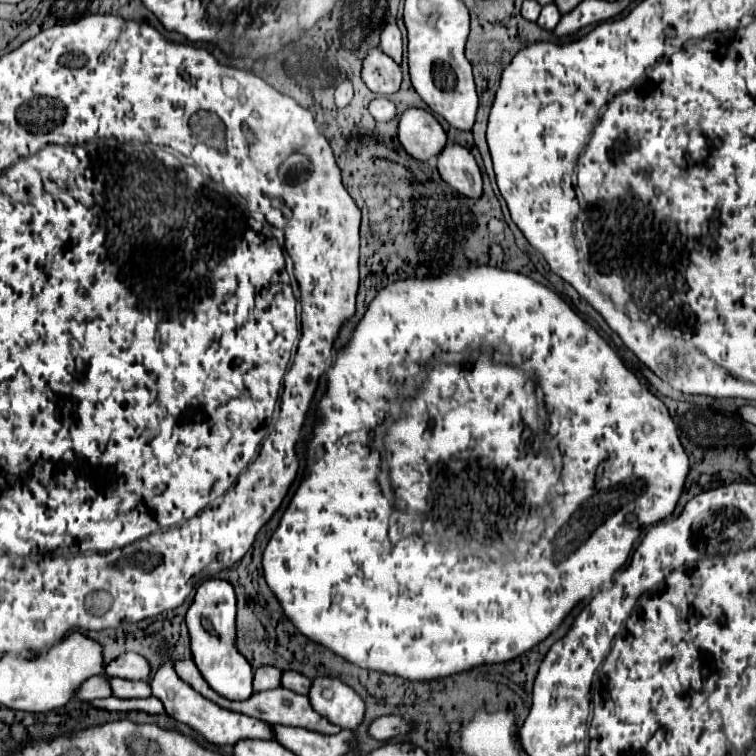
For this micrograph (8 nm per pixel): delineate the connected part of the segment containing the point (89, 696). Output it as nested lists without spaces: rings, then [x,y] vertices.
[[[89,677],[75,691],[75,699],[79,699],[79,701],[93,701],[93,699],[109,697],[109,695],[111,695],[111,687],[105,677]]]

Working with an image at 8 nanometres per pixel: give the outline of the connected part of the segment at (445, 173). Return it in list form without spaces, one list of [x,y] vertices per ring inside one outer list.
[[[449,143],[445,145],[443,153],[439,153],[437,169],[455,191],[467,195],[467,197],[479,197],[483,191],[483,179],[479,165],[471,151],[463,145]]]

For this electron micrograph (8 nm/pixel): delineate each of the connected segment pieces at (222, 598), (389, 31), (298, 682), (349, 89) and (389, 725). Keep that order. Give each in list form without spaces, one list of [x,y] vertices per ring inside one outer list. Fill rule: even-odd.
[[[209,579],[205,581],[193,599],[193,605],[187,611],[187,627],[191,637],[191,653],[193,661],[203,673],[205,681],[223,697],[231,697],[231,701],[243,701],[253,693],[253,667],[247,659],[237,651],[237,631],[235,631],[235,593],[227,581]],[[205,621],[211,623],[211,629],[205,629]]]
[[[389,23],[383,31],[381,31],[381,43],[379,47],[391,55],[397,63],[401,63],[401,55],[403,55],[403,45],[401,45],[401,31],[397,27],[397,23]]]
[[[283,671],[281,687],[291,689],[291,691],[301,693],[301,695],[307,695],[309,693],[309,687],[311,687],[311,681],[305,675],[297,673],[297,671]]]
[[[343,79],[335,91],[335,103],[337,107],[345,107],[351,103],[351,99],[353,99],[353,85],[349,79]]]
[[[387,715],[387,717],[377,717],[375,721],[371,721],[369,735],[377,741],[389,741],[395,735],[405,735],[409,729],[411,725],[405,719]]]

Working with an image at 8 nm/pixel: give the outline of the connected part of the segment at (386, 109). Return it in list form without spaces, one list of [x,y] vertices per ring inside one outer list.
[[[377,97],[369,103],[369,113],[375,121],[389,121],[395,117],[395,105],[387,97]]]

